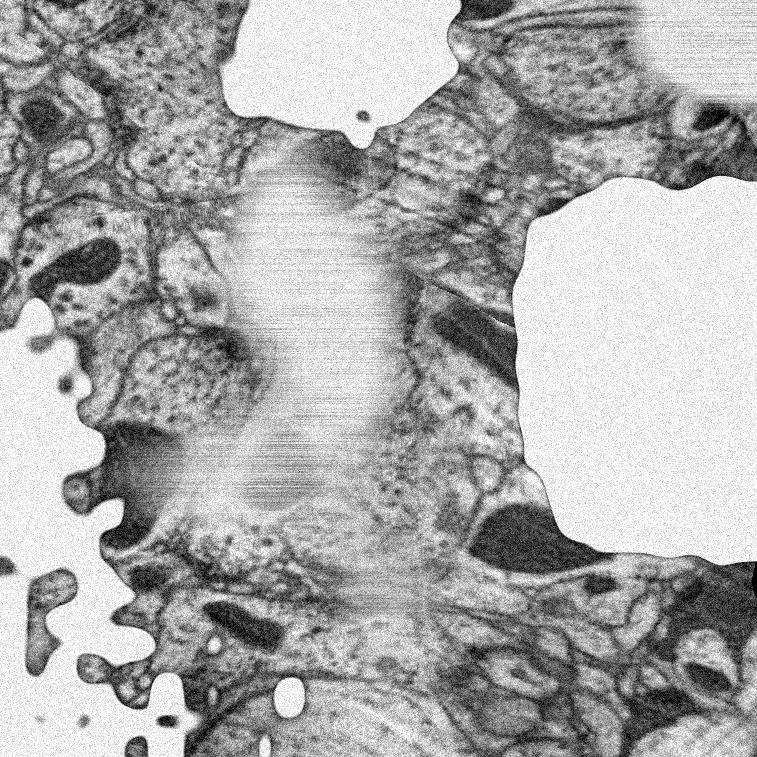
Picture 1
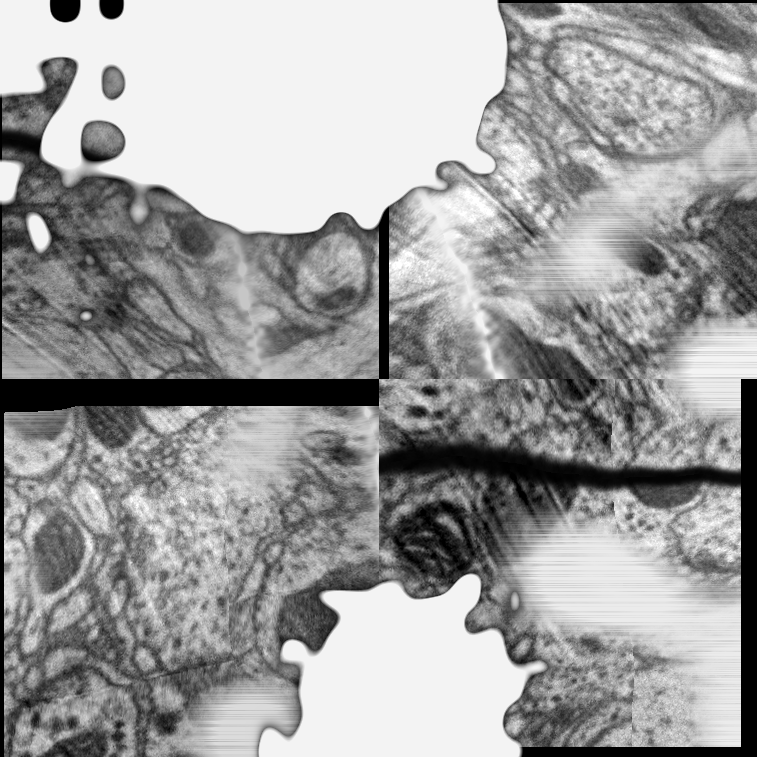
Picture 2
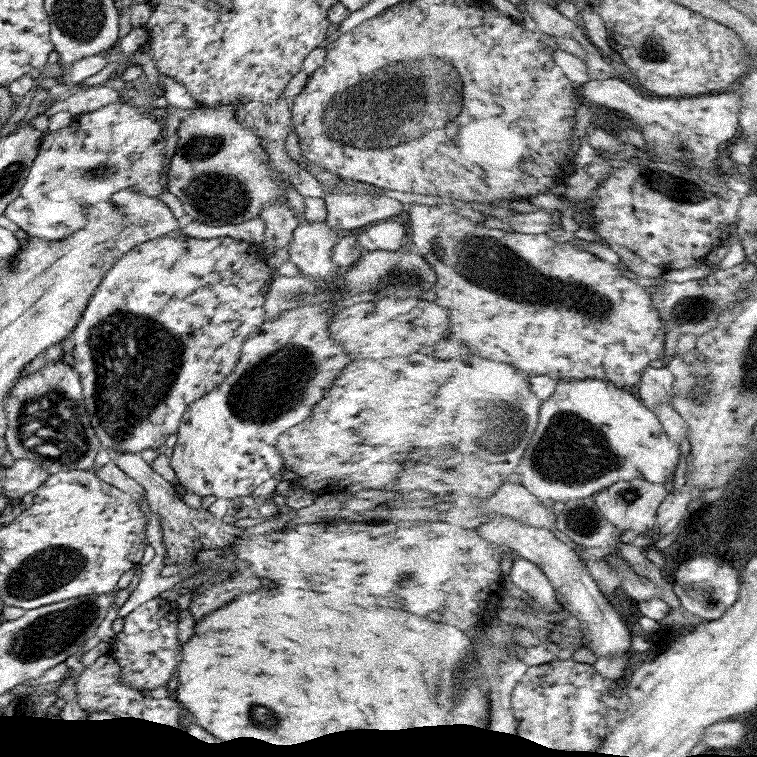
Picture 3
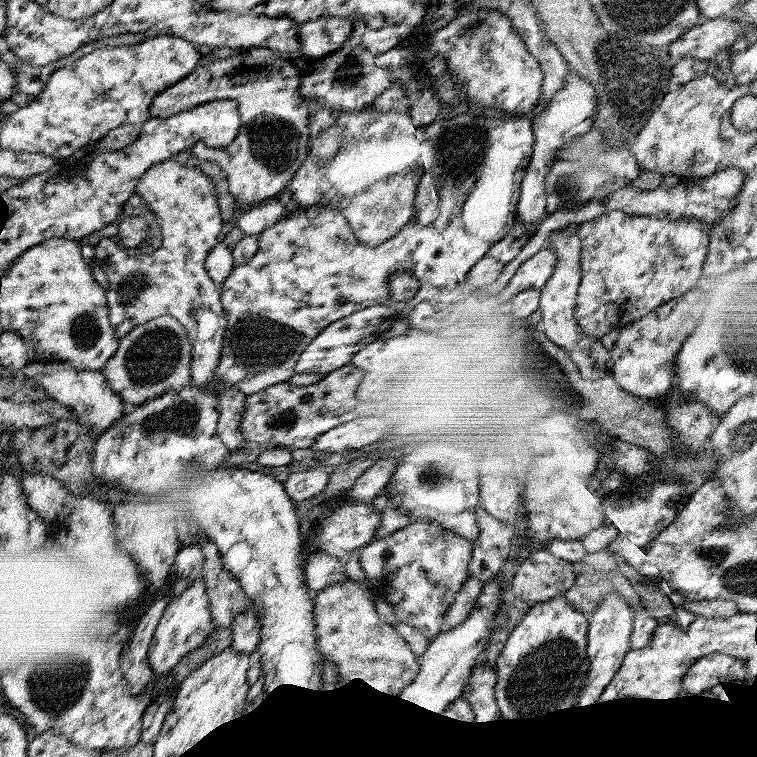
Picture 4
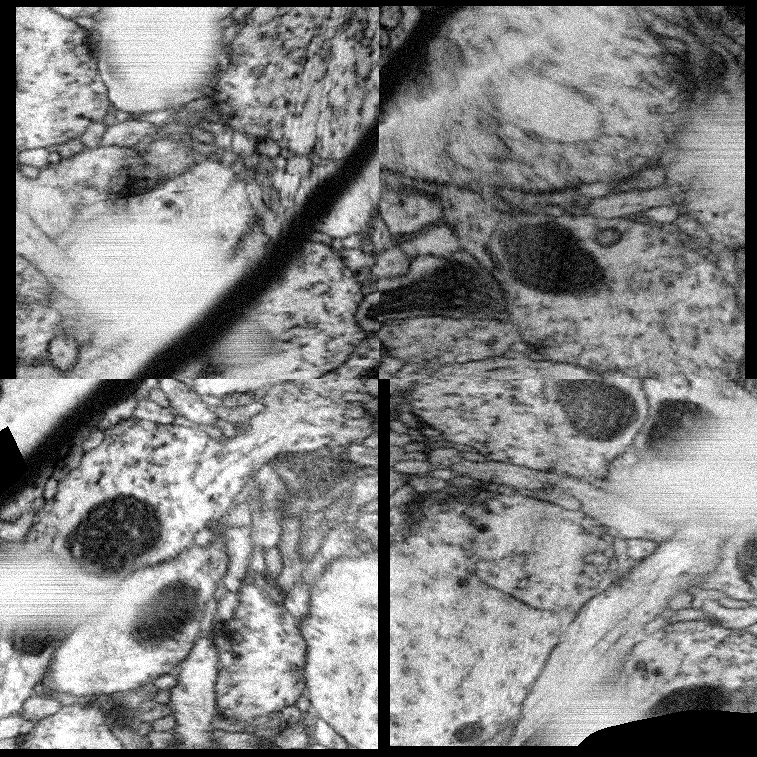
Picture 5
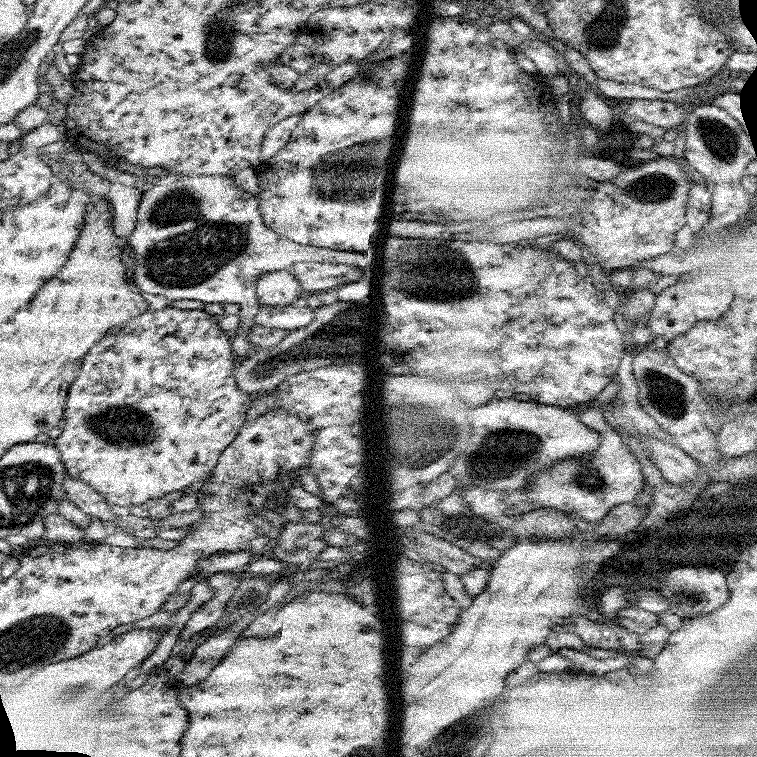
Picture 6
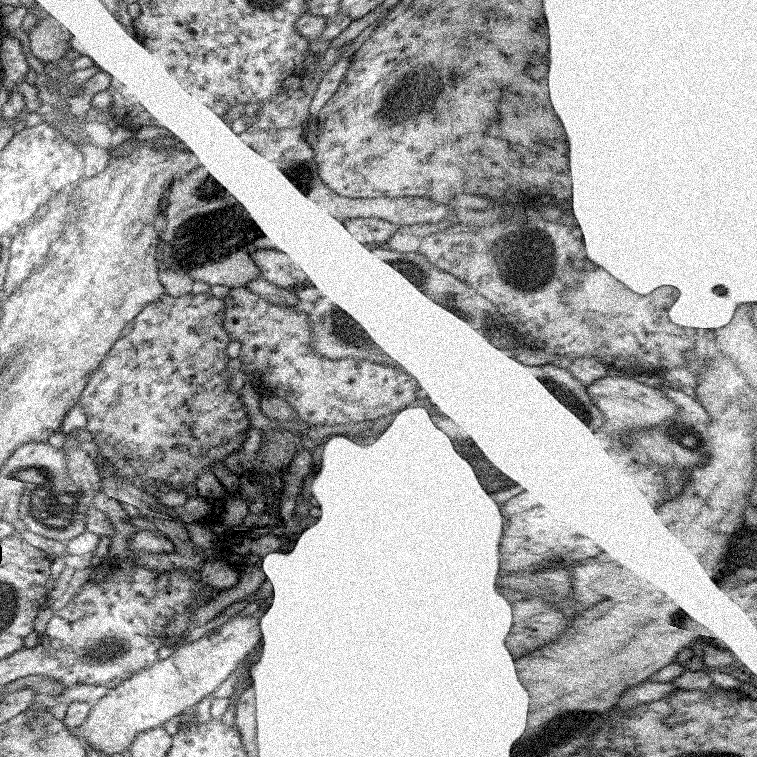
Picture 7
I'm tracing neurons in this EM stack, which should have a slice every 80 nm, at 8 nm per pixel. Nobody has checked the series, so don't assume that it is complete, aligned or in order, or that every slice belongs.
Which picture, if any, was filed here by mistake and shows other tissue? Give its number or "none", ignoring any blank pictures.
4

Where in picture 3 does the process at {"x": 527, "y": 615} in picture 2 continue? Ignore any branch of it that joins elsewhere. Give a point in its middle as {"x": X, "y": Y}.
{"x": 110, "y": 474}

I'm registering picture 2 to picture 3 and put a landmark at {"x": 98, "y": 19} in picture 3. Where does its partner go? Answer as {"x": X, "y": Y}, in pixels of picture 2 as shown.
{"x": 75, "y": 553}

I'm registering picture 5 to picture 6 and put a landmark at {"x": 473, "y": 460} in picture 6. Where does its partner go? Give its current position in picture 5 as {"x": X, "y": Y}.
{"x": 661, "y": 434}

